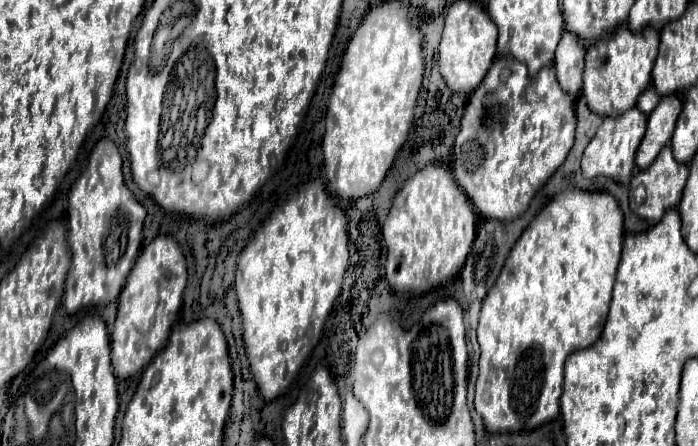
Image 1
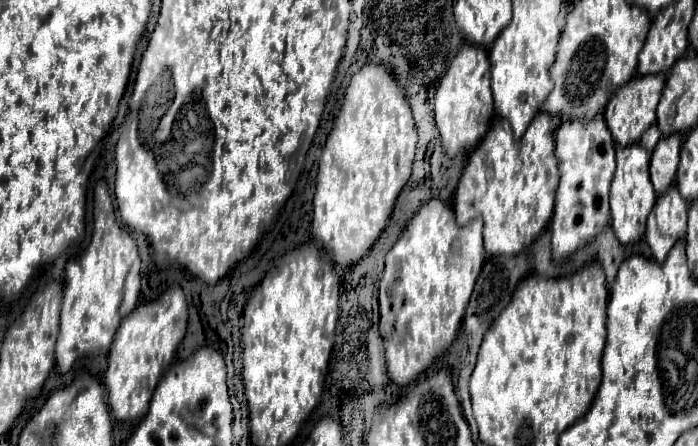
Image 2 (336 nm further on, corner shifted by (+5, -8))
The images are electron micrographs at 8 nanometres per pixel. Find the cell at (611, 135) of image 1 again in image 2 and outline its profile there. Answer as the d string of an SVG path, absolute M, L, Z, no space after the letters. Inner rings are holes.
M640 144L616 148L616 174L610 186L610 212L614 222L614 234L620 240L620 244L630 244L642 238L646 216L656 202L656 194L650 184L648 162L650 162L650 154Z

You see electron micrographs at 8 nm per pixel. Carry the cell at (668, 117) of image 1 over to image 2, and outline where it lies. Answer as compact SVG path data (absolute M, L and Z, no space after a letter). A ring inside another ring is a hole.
M662 136L650 154L650 182L656 194L664 194L668 186L674 184L676 166L680 160L680 136Z

